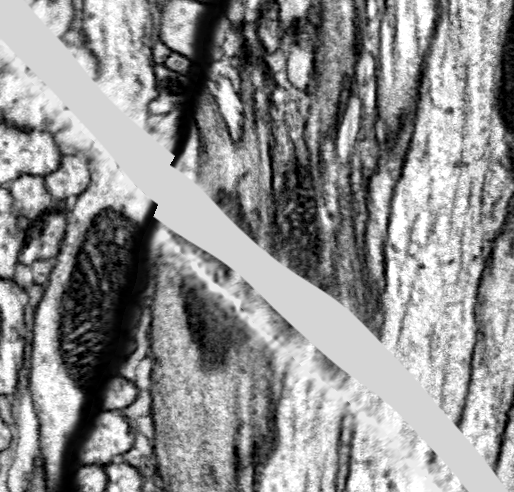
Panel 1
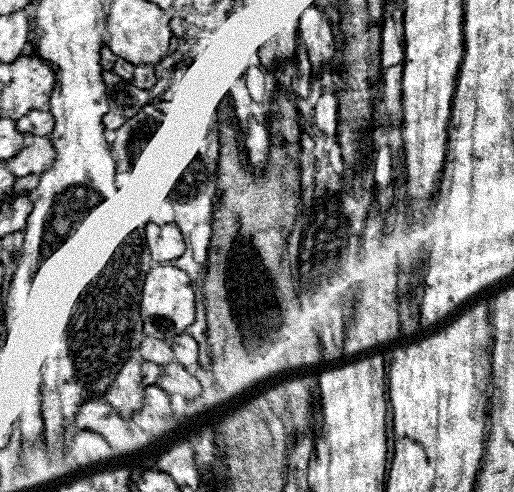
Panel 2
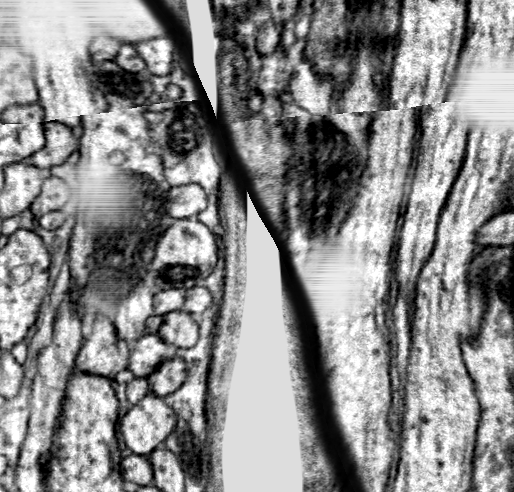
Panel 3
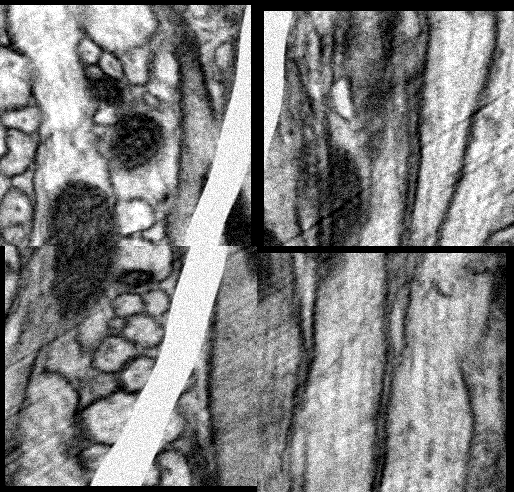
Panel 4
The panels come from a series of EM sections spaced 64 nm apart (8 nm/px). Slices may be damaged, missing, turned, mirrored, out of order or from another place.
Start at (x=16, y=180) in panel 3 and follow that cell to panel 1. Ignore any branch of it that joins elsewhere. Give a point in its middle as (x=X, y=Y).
(x=31, y=200)

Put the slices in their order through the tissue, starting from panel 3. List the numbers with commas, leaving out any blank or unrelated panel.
3, 4, 2, 1

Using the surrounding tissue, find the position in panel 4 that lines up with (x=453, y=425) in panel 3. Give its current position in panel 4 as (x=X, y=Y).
(x=445, y=435)

